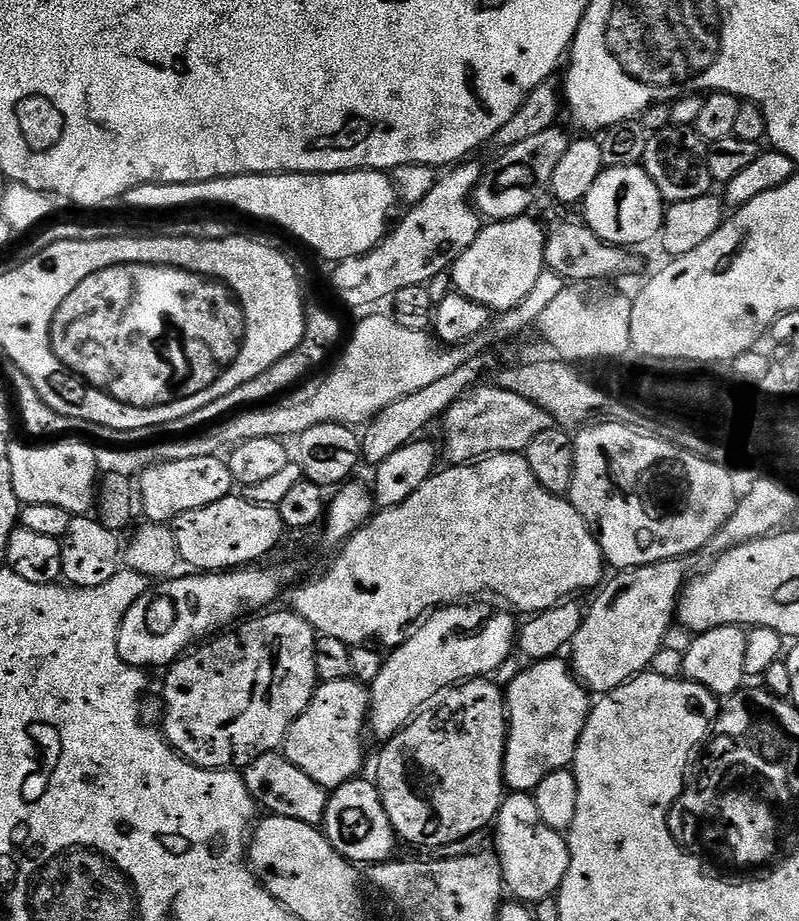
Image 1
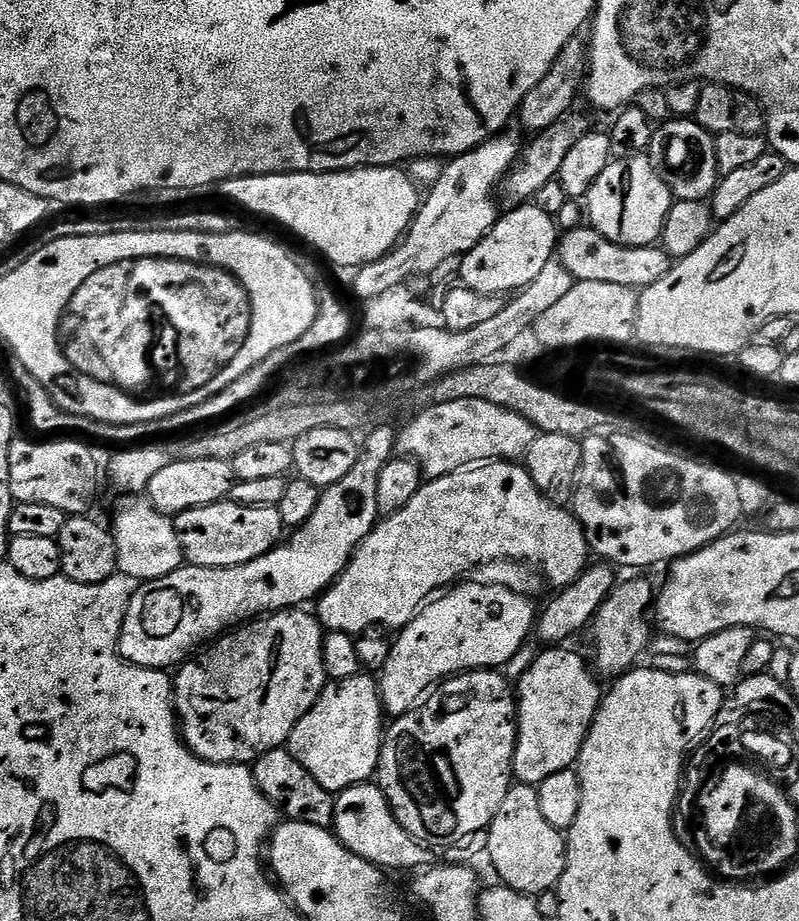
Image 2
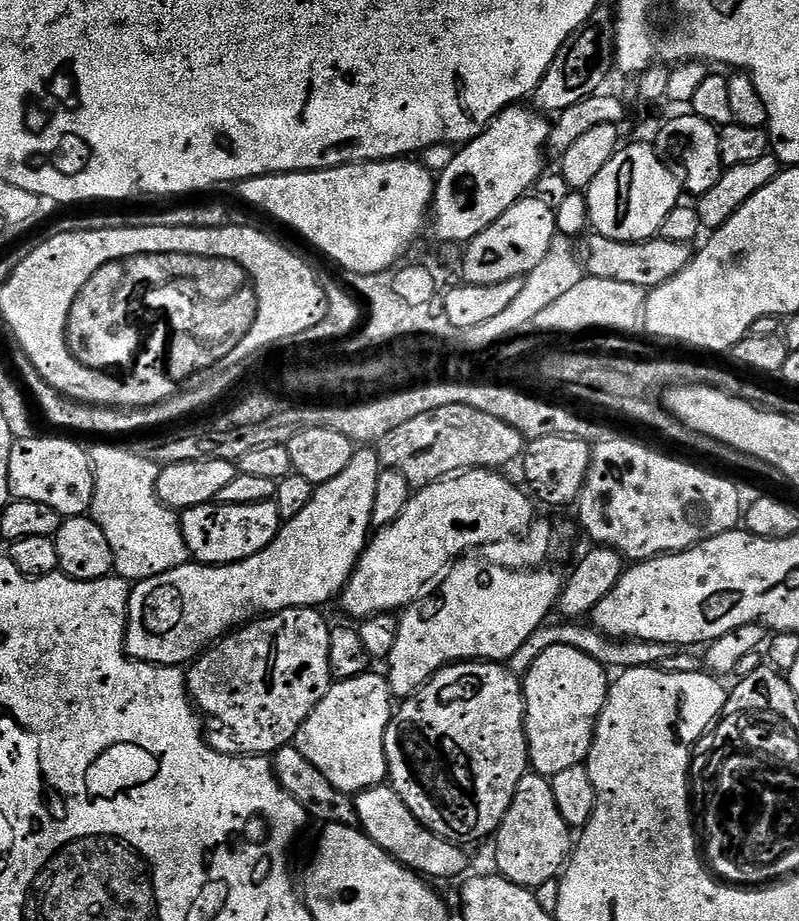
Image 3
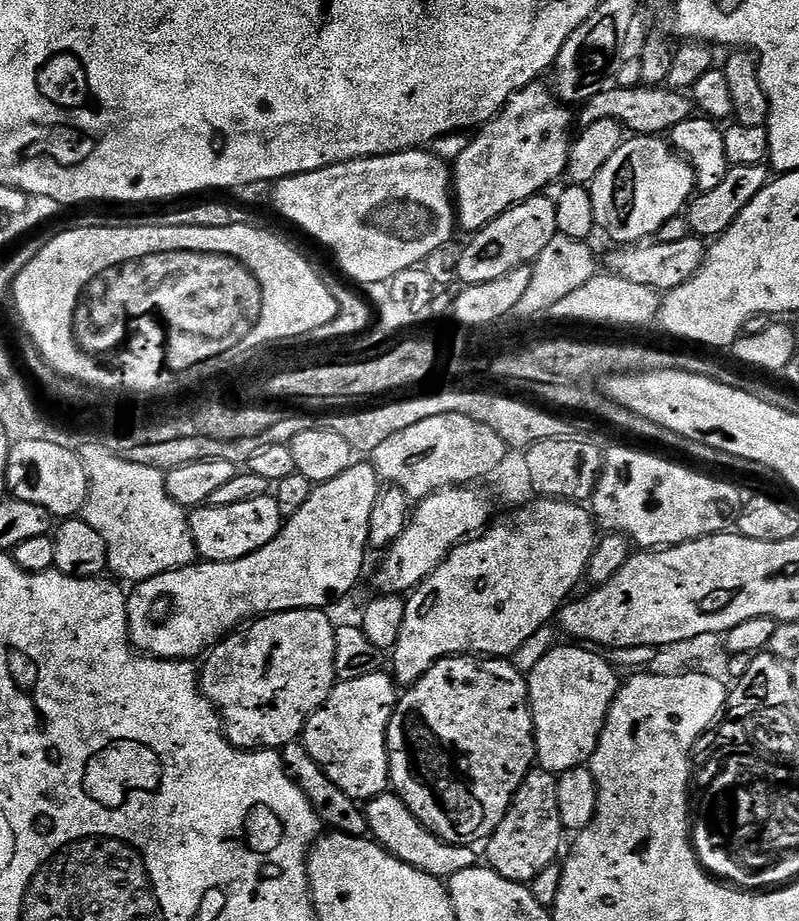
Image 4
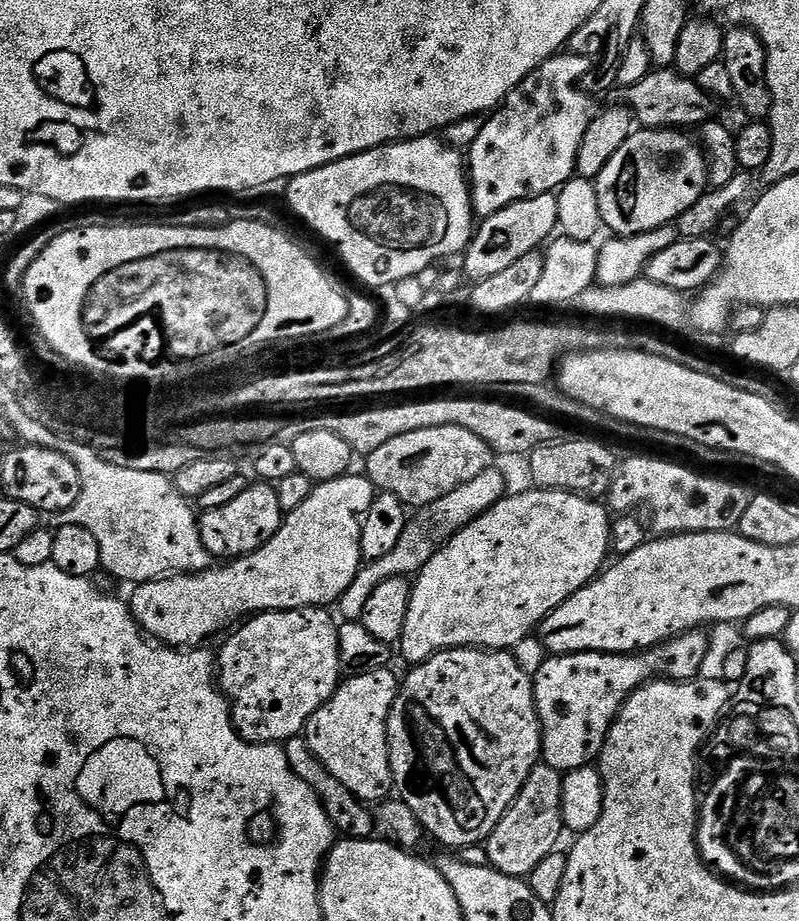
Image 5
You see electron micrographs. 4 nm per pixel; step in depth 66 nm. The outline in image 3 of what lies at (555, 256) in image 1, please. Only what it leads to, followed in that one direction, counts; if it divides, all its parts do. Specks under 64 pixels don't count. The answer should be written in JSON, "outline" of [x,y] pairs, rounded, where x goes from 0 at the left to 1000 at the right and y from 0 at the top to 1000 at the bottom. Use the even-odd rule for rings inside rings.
{"outline":[[[741,254],[735,257],[735,261],[736,279],[732,277],[728,282],[735,299],[758,302],[763,306],[788,306],[788,311],[798,311],[807,315],[839,306],[839,302],[859,293],[869,277],[866,265],[839,263],[830,258],[800,261],[796,265],[785,265],[750,254]]]}

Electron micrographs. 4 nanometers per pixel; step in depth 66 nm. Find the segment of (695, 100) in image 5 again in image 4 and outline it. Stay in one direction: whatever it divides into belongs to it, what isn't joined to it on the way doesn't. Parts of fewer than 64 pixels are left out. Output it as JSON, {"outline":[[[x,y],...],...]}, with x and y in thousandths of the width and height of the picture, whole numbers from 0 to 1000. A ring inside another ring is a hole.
{"outline":[[[758,93],[743,106],[731,110],[723,122],[727,136],[735,137],[755,130],[772,130],[787,144],[804,148],[826,148],[844,137],[865,130],[869,125],[869,110],[865,103],[835,93],[800,93],[776,96]]]}

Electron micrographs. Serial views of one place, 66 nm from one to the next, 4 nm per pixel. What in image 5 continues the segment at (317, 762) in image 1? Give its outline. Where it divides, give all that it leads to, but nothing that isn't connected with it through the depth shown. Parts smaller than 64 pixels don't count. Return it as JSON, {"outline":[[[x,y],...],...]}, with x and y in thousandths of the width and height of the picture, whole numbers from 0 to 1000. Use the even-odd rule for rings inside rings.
{"outline":[[[489,724],[468,732],[436,734],[419,754],[397,771],[385,784],[383,802],[388,814],[451,869],[481,871],[492,863],[491,828],[486,818],[486,781],[501,754],[502,739]]]}

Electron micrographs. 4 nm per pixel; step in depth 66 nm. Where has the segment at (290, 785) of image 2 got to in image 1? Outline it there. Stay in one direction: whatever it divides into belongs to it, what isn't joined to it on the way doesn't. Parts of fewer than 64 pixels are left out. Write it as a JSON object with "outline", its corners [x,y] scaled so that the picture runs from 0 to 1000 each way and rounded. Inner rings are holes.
{"outline":[[[354,815],[334,817],[328,819],[328,823],[318,823],[318,827],[304,835],[303,841],[313,862],[332,883],[368,888],[368,893],[404,896],[412,857],[398,853],[398,849],[393,849],[388,840],[378,840],[378,836],[368,832],[368,827],[355,822]]]}

